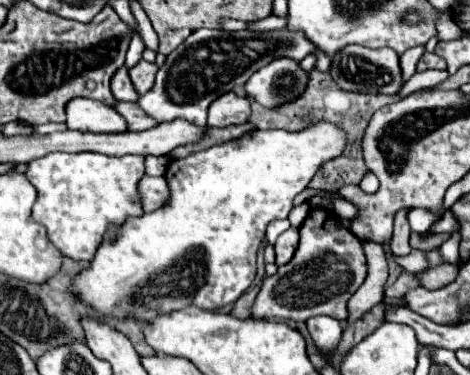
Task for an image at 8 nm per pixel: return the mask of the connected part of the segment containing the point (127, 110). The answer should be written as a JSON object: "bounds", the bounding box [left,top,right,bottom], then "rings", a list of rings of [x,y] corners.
{"bounds":[114,101,156,131],"rings":[[[116,101],[114,109],[126,119],[128,131],[144,131],[156,125],[154,119],[150,119],[136,103],[124,103],[124,101]]]}

